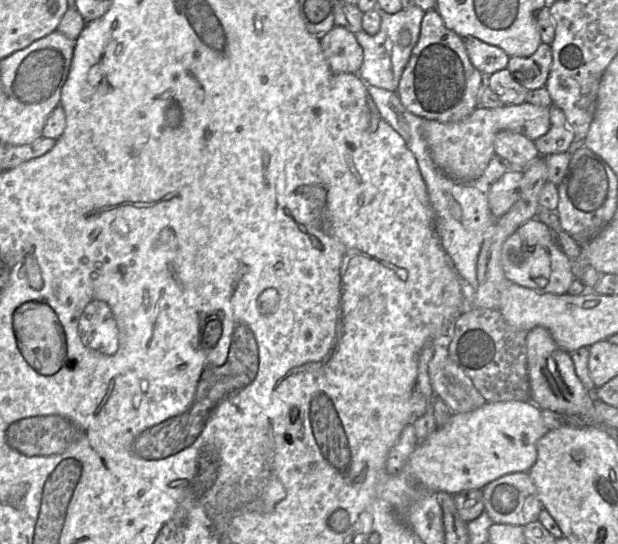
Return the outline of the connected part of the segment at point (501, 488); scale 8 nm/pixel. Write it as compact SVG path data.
M513 472L505 474L482 488L484 511L487 512L493 523L520 525L538 519L539 513L544 508L528 472Z

